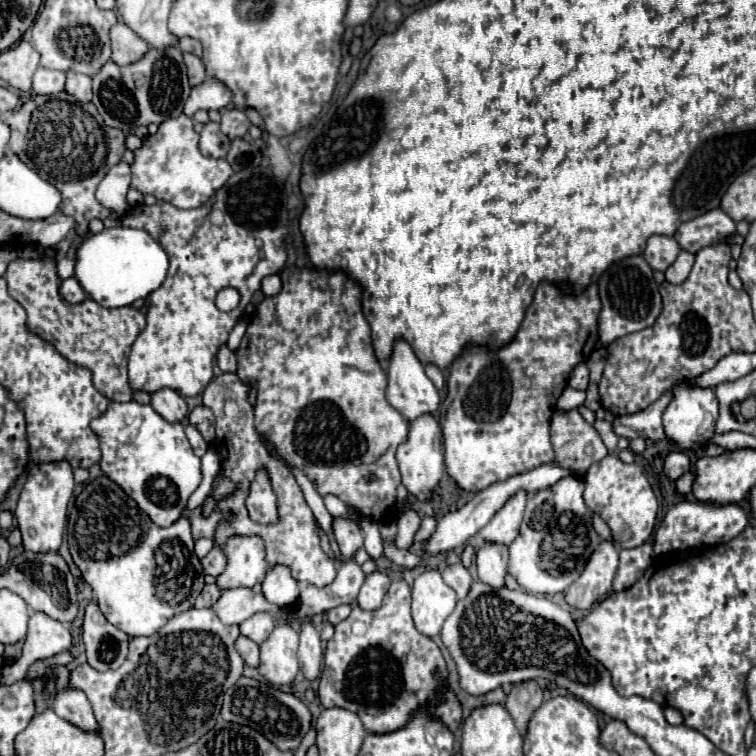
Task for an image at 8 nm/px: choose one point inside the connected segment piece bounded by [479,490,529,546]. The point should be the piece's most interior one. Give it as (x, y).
(503, 528)

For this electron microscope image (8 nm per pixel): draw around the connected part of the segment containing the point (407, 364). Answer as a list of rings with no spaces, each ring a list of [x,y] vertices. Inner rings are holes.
[[[395,340],[393,352],[391,352],[389,360],[387,360],[387,392],[385,392],[385,398],[407,420],[415,420],[417,416],[421,416],[425,412],[433,414],[437,410],[439,402],[441,402],[437,388],[427,378],[427,374],[423,370],[423,364],[419,362],[413,348],[405,340]]]

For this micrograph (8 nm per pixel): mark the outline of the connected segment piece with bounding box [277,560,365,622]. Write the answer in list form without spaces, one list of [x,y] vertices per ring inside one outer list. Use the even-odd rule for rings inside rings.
[[[347,560],[339,572],[333,584],[317,588],[317,586],[301,586],[301,604],[297,606],[297,612],[281,612],[279,610],[279,622],[283,622],[287,616],[315,616],[321,612],[327,612],[341,604],[351,604],[357,598],[357,592],[365,580],[365,572],[359,564],[353,560]]]

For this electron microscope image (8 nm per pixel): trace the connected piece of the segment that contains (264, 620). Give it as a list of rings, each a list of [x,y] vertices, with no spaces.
[[[257,612],[253,616],[249,616],[247,620],[243,620],[239,624],[241,634],[255,640],[257,644],[261,644],[261,640],[267,640],[267,636],[273,632],[275,628],[275,620],[271,616],[271,612]]]

